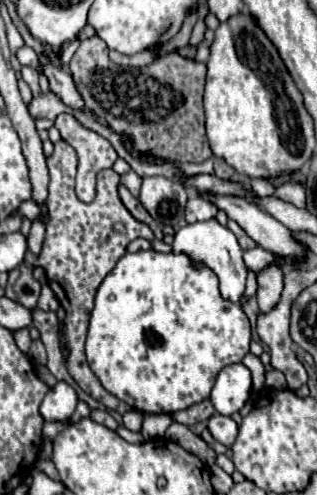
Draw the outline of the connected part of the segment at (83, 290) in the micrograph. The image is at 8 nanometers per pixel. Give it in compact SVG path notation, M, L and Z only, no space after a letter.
M59 140L55 144L55 152L47 158L47 168L49 168L49 222L47 222L47 232L45 232L45 242L43 248L37 256L33 256L31 250L25 254L25 262L29 266L39 266L45 270L49 288L55 292L59 302L65 308L65 320L63 326L59 328L59 342L61 350L69 350L65 358L65 366L69 374L75 378L75 382L91 394L95 400L105 404L111 410L117 410L119 414L129 412L131 408L109 394L99 378L91 372L87 360L85 360L85 336L87 336L87 326L89 326L89 314L93 310L93 300L97 294L97 288L101 286L103 278L115 268L115 262L127 252L127 246L135 238L145 238L153 240L153 232L147 224L135 220L131 212L123 206L117 186L119 186L119 174L111 168L101 170L97 174L97 196L91 204L83 204L75 196L75 172L77 172L77 154L75 148L69 146L67 142Z

